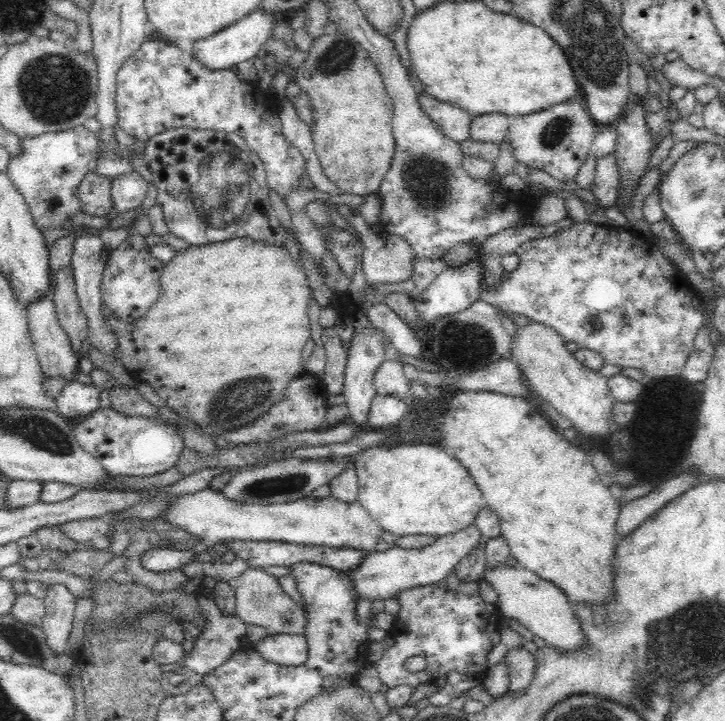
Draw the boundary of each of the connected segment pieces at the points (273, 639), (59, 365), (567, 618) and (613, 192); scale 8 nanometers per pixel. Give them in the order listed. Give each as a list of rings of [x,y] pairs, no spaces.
[[[270,634],[254,644],[268,663],[300,666],[308,658],[308,643],[302,634]]]
[[[51,294],[44,295],[27,306],[27,319],[31,341],[45,376],[62,377],[62,379],[66,379],[66,382],[75,380],[75,374],[80,372],[80,353],[73,351],[67,334],[57,321],[55,304]]]
[[[506,564],[491,569],[486,567],[482,579],[497,592],[498,611],[502,612],[503,617],[514,619],[526,626],[533,636],[542,638],[548,646],[561,652],[574,652],[586,644],[584,631],[580,629],[580,622],[572,611],[571,603],[564,591],[552,582],[522,566],[511,567]]]
[[[610,153],[599,158],[595,165],[595,177],[591,190],[597,198],[596,210],[603,211],[615,206],[618,188],[620,188],[620,171],[616,165],[616,155]]]

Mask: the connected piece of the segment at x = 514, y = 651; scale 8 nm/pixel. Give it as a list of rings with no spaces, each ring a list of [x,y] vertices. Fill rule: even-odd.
[[[522,645],[511,648],[504,657],[508,663],[509,692],[524,692],[536,670],[536,657]]]

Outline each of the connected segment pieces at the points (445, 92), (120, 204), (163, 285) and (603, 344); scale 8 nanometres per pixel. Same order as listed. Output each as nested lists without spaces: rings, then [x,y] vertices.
[[[480,1],[438,2],[436,6],[418,12],[410,22],[406,44],[413,73],[422,82],[425,92],[440,102],[457,106],[472,117],[502,113],[513,118],[544,110],[552,104],[575,100],[578,84],[568,58],[538,26],[522,22],[510,13],[489,10]]]
[[[130,170],[111,180],[111,199],[116,212],[126,212],[141,206],[148,190],[147,182],[136,171]]]
[[[246,237],[207,245],[190,245],[176,251],[174,257],[163,265],[163,272],[159,278],[158,300],[146,310],[146,314],[134,322],[125,323],[117,319],[116,324],[112,322],[112,326],[109,326],[118,341],[116,344],[118,345],[118,354],[115,356],[120,358],[128,374],[131,374],[139,383],[148,382],[164,401],[165,406],[169,406],[182,418],[194,421],[200,427],[210,427],[216,431],[216,435],[250,424],[284,396],[286,387],[291,380],[302,376],[302,349],[306,341],[310,340],[308,302],[313,294],[305,271],[290,257],[285,245],[270,245]]]
[[[578,223],[569,228],[564,228],[552,234],[549,237],[533,238],[530,241],[522,243],[515,250],[519,258],[519,265],[516,270],[506,273],[503,281],[498,288],[488,287],[485,280],[481,282],[480,300],[491,304],[494,308],[504,310],[504,314],[511,318],[511,314],[522,314],[529,320],[534,322],[541,322],[542,324],[553,328],[560,336],[563,336],[565,342],[576,342],[579,348],[586,348],[601,354],[605,363],[614,364],[621,369],[636,368],[646,376],[647,380],[652,378],[663,380],[664,378],[676,377],[680,375],[684,368],[686,359],[694,348],[694,339],[696,333],[703,325],[704,317],[702,317],[703,310],[701,304],[704,297],[694,288],[693,284],[687,280],[687,276],[678,269],[678,267],[668,258],[666,258],[653,242],[648,242],[644,238],[634,236],[630,229],[624,227],[599,225],[594,223]]]

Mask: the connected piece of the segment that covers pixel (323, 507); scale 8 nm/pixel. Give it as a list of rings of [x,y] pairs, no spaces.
[[[206,488],[194,493],[185,494],[159,515],[161,520],[170,522],[180,529],[184,529],[192,536],[206,541],[207,544],[226,543],[232,541],[267,541],[284,542],[298,545],[317,545],[333,548],[352,548],[358,551],[372,553],[379,542],[383,541],[381,528],[368,515],[368,512],[358,502],[341,502],[332,496],[326,498],[302,498],[293,502],[274,505],[240,504],[224,497],[218,491]]]

